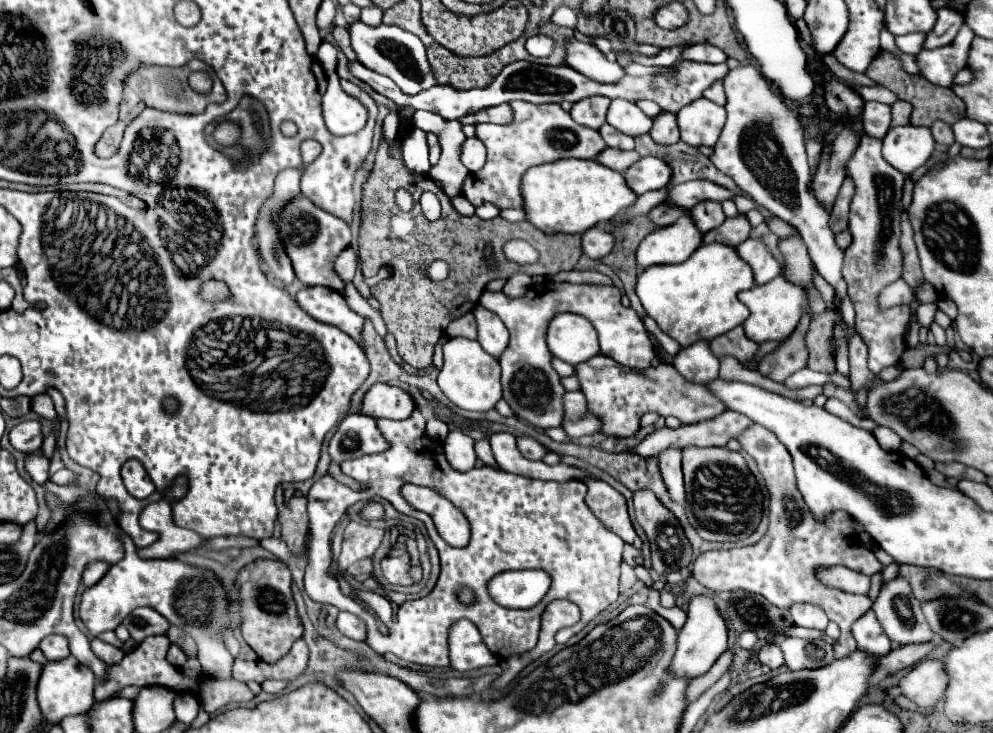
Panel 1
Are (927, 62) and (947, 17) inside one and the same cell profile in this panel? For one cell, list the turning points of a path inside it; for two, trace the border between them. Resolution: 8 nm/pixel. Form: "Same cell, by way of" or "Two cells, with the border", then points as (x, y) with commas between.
Two cells, with the border (924, 49), (936, 49), (940, 46), (945, 46), (946, 44), (949, 44), (958, 35), (958, 32), (963, 28), (963, 25), (965, 23)

